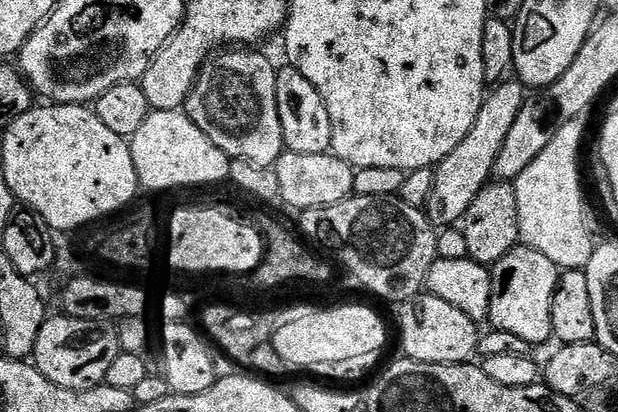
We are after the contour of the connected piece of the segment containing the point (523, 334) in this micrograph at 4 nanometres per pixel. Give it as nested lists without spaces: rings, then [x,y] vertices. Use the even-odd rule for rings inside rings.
[[[517,247],[511,249],[496,265],[491,266],[492,290],[488,321],[492,329],[510,331],[518,339],[526,339],[533,347],[540,347],[543,341],[551,342],[552,320],[550,307],[554,299],[556,284],[560,282],[561,270],[542,251]]]

